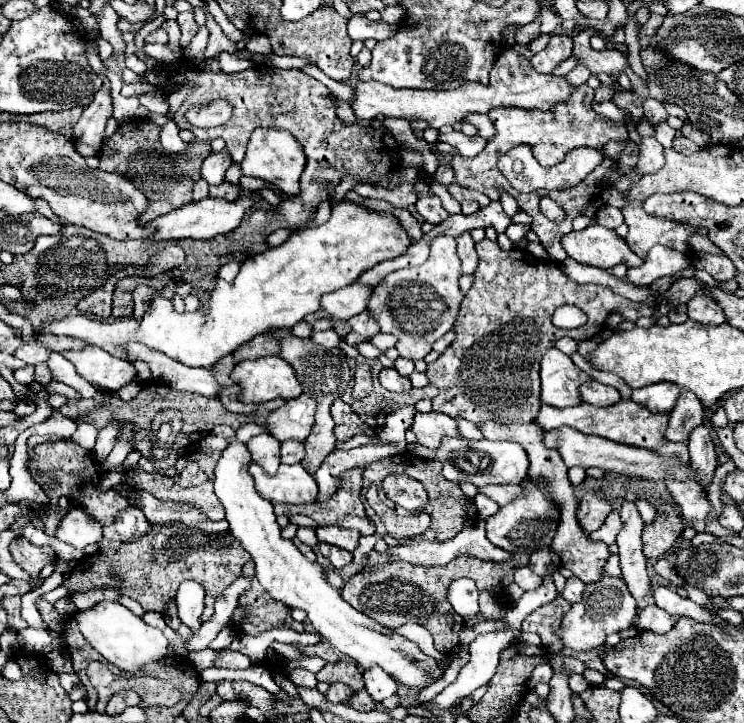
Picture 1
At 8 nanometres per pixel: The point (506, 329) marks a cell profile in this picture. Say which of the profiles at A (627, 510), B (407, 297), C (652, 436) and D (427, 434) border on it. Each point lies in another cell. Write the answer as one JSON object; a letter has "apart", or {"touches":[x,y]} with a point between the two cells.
{"A":"apart","B":{"touches":[458,312]},"C":{"touches":[538,412]},"D":{"touches":[443,413]}}

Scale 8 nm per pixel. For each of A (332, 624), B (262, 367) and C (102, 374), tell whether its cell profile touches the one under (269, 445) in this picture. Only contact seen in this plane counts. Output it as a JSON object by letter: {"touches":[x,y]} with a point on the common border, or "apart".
{"A":{"touches":[249,451]},"B":"apart","C":"apart"}

